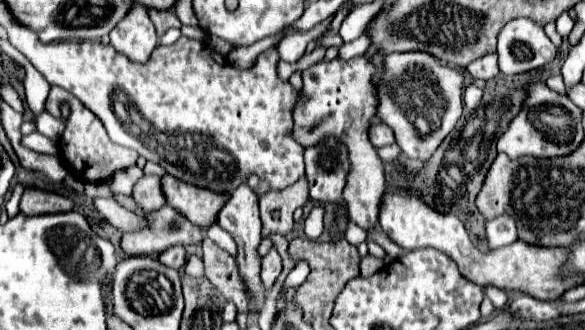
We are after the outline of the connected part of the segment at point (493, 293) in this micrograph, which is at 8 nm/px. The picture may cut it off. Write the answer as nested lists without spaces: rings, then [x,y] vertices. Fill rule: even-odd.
[[[486,284],[486,286],[484,286],[484,292],[486,292],[486,296],[492,300],[492,304],[494,304],[498,310],[506,306],[506,302],[508,302],[508,292],[506,292],[504,288],[496,288],[496,286],[492,286],[492,284]]]

